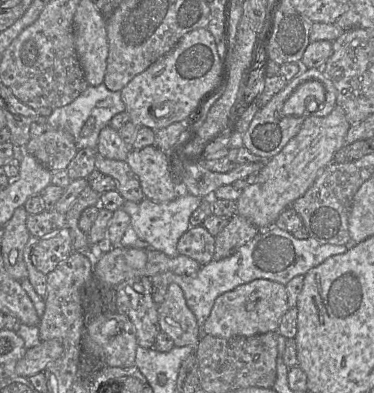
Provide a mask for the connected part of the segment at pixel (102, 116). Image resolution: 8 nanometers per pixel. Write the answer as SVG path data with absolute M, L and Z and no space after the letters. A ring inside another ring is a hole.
M104 83L98 86L89 85L70 104L53 109L52 113L47 117L46 123L68 131L73 136L78 150L82 148L96 149L100 131L109 125L116 114L124 111L126 111L126 107L122 101L120 91L111 91ZM85 124L91 128L91 132L88 136L82 137L81 130Z

